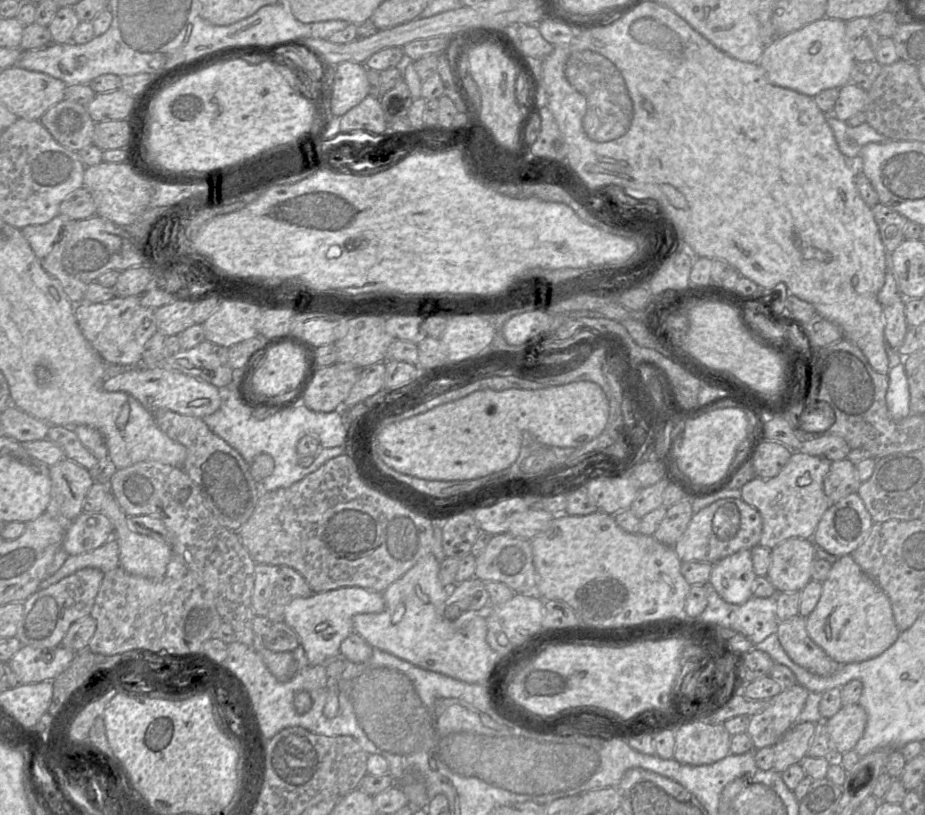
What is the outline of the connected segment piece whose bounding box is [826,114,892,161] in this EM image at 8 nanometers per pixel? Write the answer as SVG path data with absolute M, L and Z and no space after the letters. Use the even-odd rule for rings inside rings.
M826 114L826 119L841 153L849 160L857 160L861 148L868 143L892 141L873 129L867 122L852 127L833 114Z

